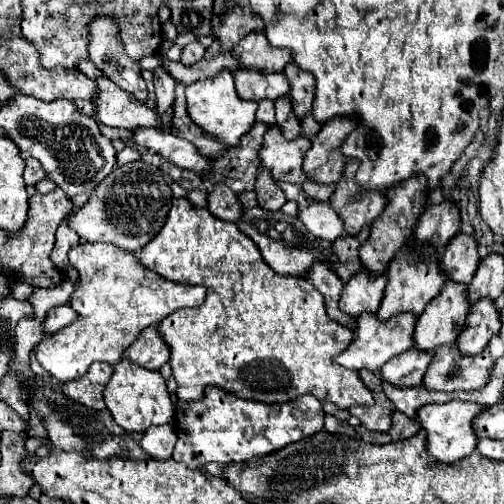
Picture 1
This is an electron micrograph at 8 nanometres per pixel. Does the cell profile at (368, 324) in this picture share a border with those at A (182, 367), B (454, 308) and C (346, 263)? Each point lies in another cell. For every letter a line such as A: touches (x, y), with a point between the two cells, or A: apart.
A: touches (342, 351)
B: touches (414, 331)
C: apart

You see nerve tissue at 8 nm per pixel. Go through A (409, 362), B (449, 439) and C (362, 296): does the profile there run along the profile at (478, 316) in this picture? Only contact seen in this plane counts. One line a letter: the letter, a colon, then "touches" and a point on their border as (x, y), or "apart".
A: apart
B: apart
C: apart

